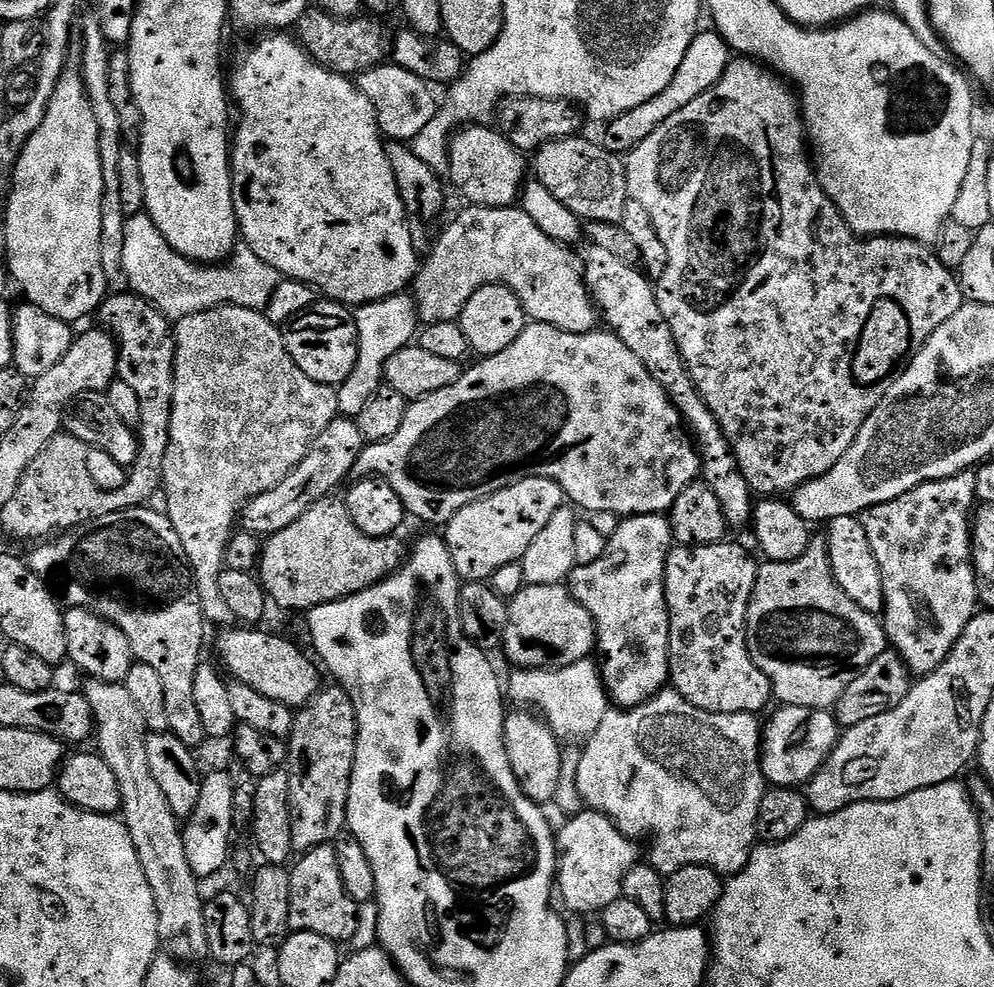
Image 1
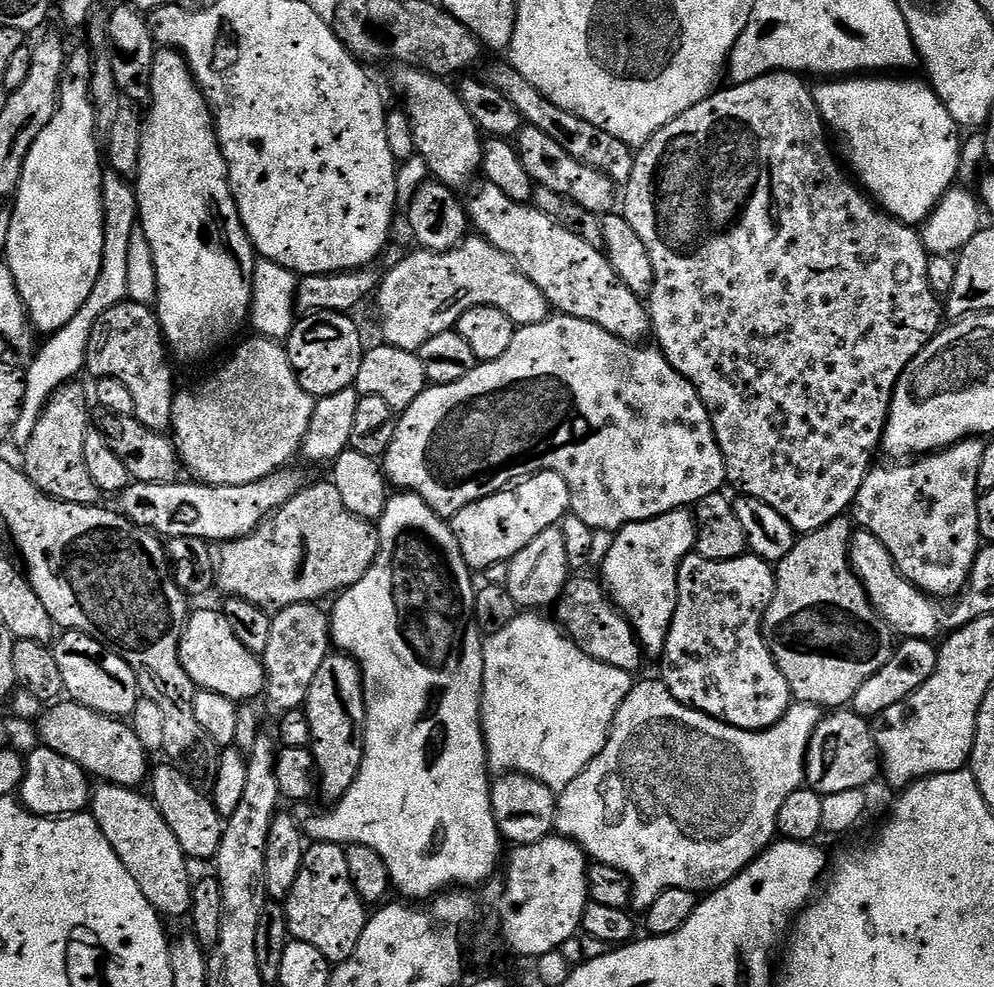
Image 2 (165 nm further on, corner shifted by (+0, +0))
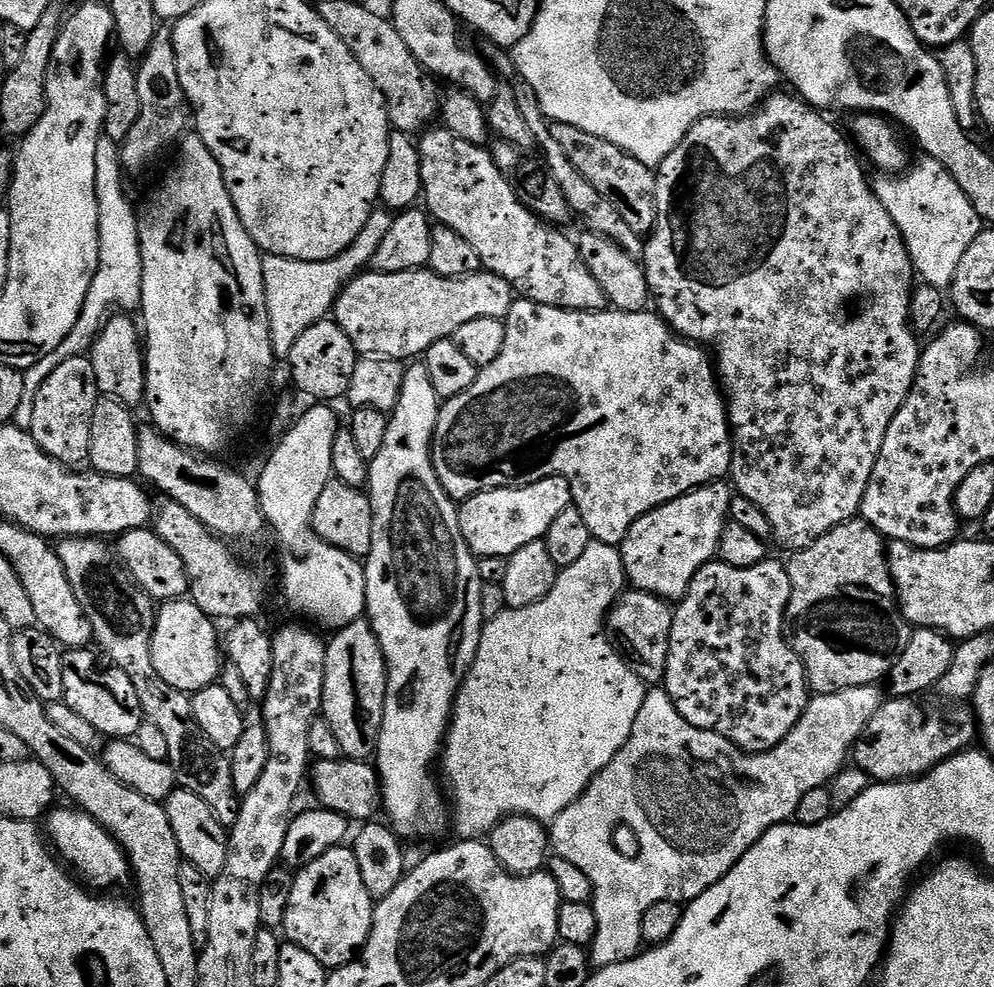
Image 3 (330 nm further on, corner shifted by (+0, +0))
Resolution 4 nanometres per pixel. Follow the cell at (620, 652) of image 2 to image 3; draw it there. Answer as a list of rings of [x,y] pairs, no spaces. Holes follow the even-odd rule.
[[[625,590],[612,605],[606,617],[606,632],[610,643],[621,658],[645,685],[660,686],[664,683],[666,658],[670,650],[670,630],[674,608],[669,601],[649,592]]]

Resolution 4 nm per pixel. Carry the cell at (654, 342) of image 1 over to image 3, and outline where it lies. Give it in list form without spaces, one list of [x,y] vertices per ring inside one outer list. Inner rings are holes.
[[[432,126],[419,137],[418,149],[423,207],[439,227],[454,230],[454,234],[458,234],[458,238],[462,238],[466,246],[478,254],[483,271],[493,272],[502,278],[525,300],[555,308],[569,308],[575,312],[599,312],[605,307],[604,292],[581,263],[577,245],[573,241],[571,244],[560,233],[563,231],[549,226],[520,201],[510,182],[502,178],[487,147],[462,142],[462,138],[454,138],[454,134],[442,126]]]

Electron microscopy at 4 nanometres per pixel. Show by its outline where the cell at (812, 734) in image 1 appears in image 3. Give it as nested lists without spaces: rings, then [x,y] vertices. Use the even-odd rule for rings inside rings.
[[[888,698],[866,722],[866,730],[856,739],[851,759],[861,768],[869,781],[881,784],[899,784],[901,780],[915,780],[932,772],[942,762],[965,751],[978,736],[975,715],[951,712],[948,708],[935,708],[928,704],[920,708],[916,698]]]

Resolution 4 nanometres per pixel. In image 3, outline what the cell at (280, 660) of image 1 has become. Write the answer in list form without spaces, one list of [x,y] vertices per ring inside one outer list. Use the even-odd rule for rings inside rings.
[[[191,598],[169,600],[159,605],[156,625],[152,631],[154,670],[166,686],[195,694],[217,683],[222,667],[222,644],[216,640],[216,628],[211,616],[206,615]]]

